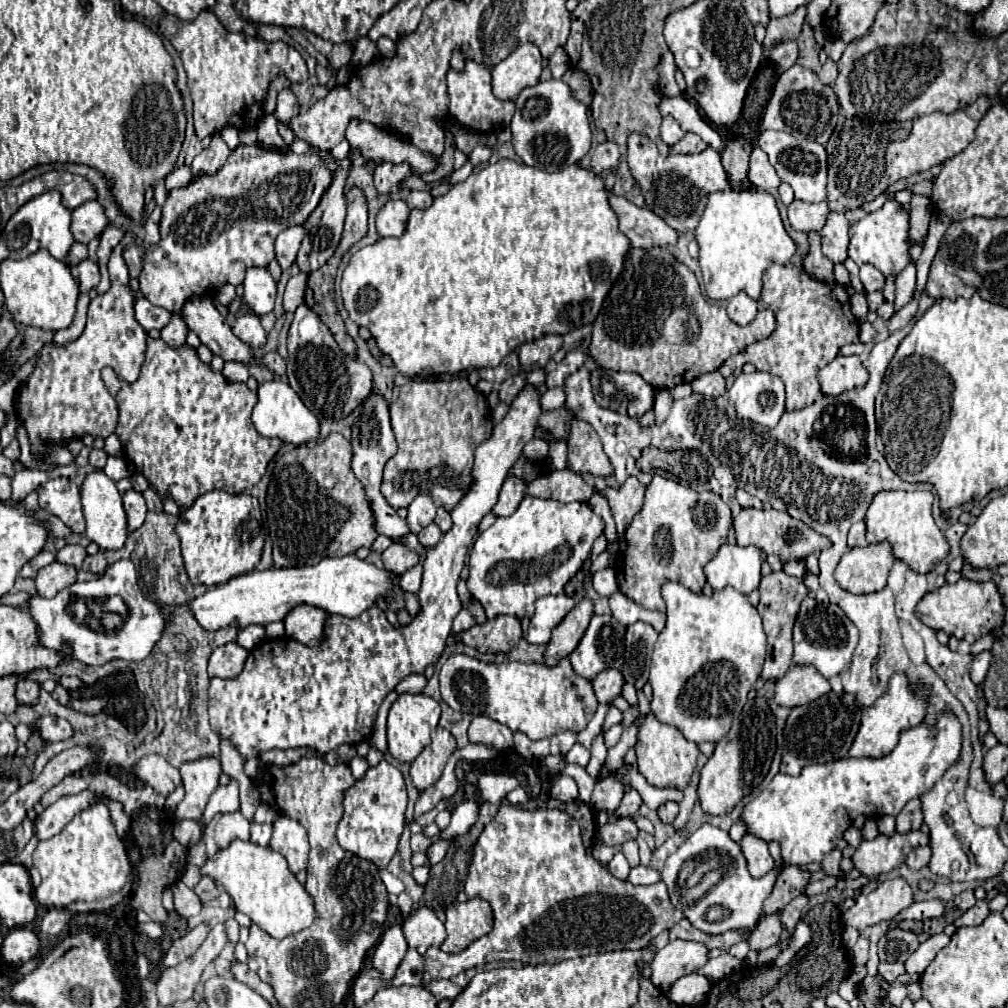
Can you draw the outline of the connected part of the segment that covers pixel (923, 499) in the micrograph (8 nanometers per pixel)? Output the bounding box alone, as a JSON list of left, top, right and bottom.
[867,490,949,574]

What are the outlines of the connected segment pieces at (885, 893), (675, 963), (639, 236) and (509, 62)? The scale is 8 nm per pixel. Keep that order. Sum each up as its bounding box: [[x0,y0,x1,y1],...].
[[843,878,913,932],[651,940,707,992],[609,194,677,248],[493,42,541,100]]

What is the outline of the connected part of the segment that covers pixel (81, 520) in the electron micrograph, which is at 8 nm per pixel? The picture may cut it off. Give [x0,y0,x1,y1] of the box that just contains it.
[37,476,85,532]

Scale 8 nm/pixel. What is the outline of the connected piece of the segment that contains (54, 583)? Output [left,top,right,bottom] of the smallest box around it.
[35,562,77,598]

